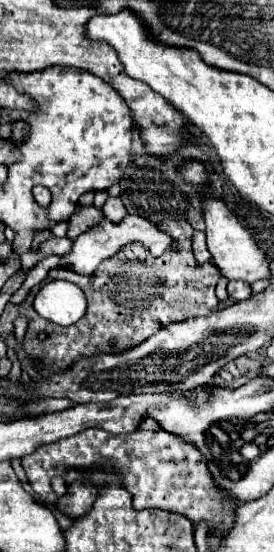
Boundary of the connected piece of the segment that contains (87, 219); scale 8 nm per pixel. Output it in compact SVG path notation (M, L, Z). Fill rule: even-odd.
M95 205L81 207L81 211L75 211L75 213L73 213L73 217L69 219L69 231L67 231L67 237L75 239L77 235L81 235L83 231L87 231L89 227L99 225L103 219L105 219L103 211L101 211L101 209L97 209Z

